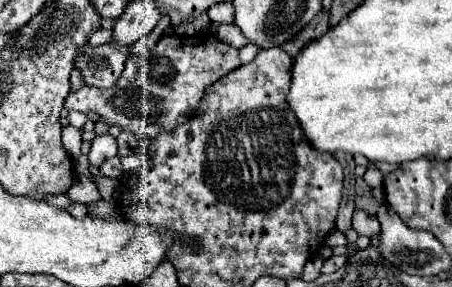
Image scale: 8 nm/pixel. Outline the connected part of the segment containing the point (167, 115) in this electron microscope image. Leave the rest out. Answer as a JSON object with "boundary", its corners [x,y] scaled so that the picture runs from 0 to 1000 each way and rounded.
{"boundary":[[[363,118],[354,146],[332,174],[323,195],[288,195],[279,209],[279,237],[257,286],[252,307],[217,314],[204,300],[181,300],[173,321],[155,321],[142,376],[146,390],[173,383],[186,390],[204,425],[235,425],[239,439],[261,439],[270,460],[283,453],[305,474],[305,488],[341,495],[345,474],[358,460],[381,460],[389,439],[416,425],[442,376],[442,348],[460,300],[482,286],[504,251],[522,244],[531,230],[527,167],[482,139],[473,118],[429,118],[429,125],[385,125]]]}

